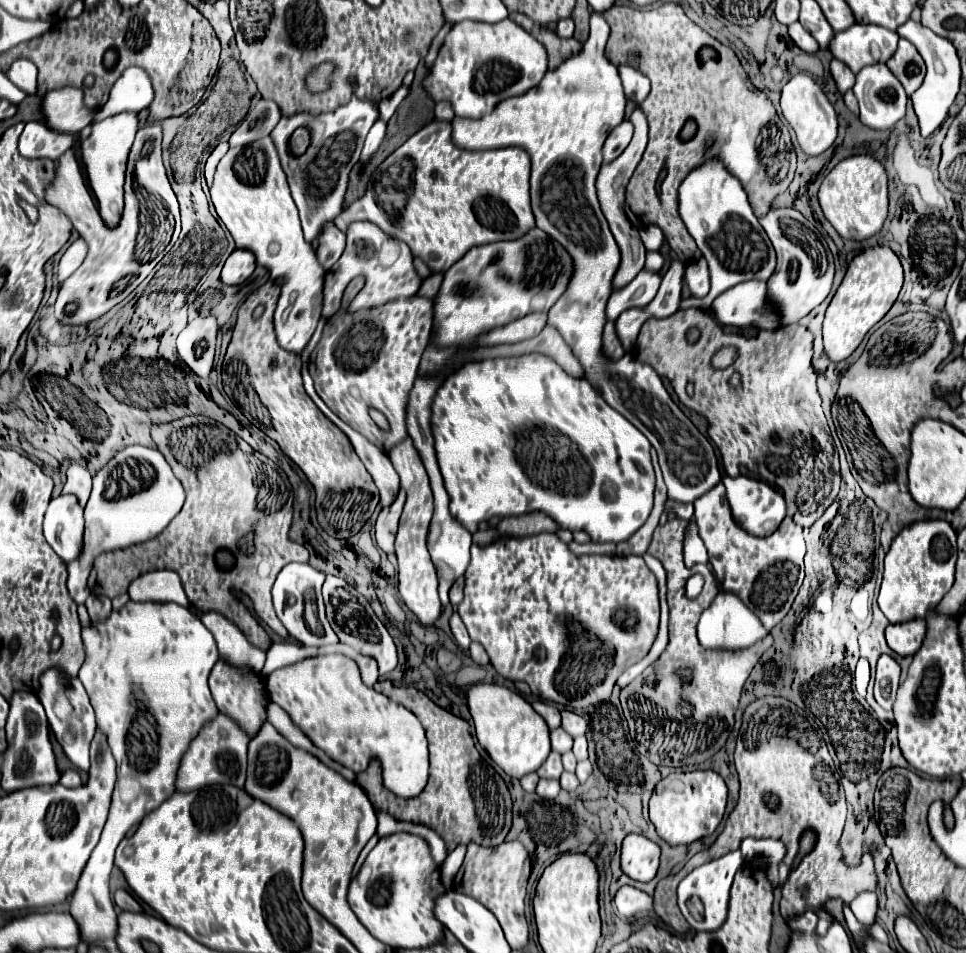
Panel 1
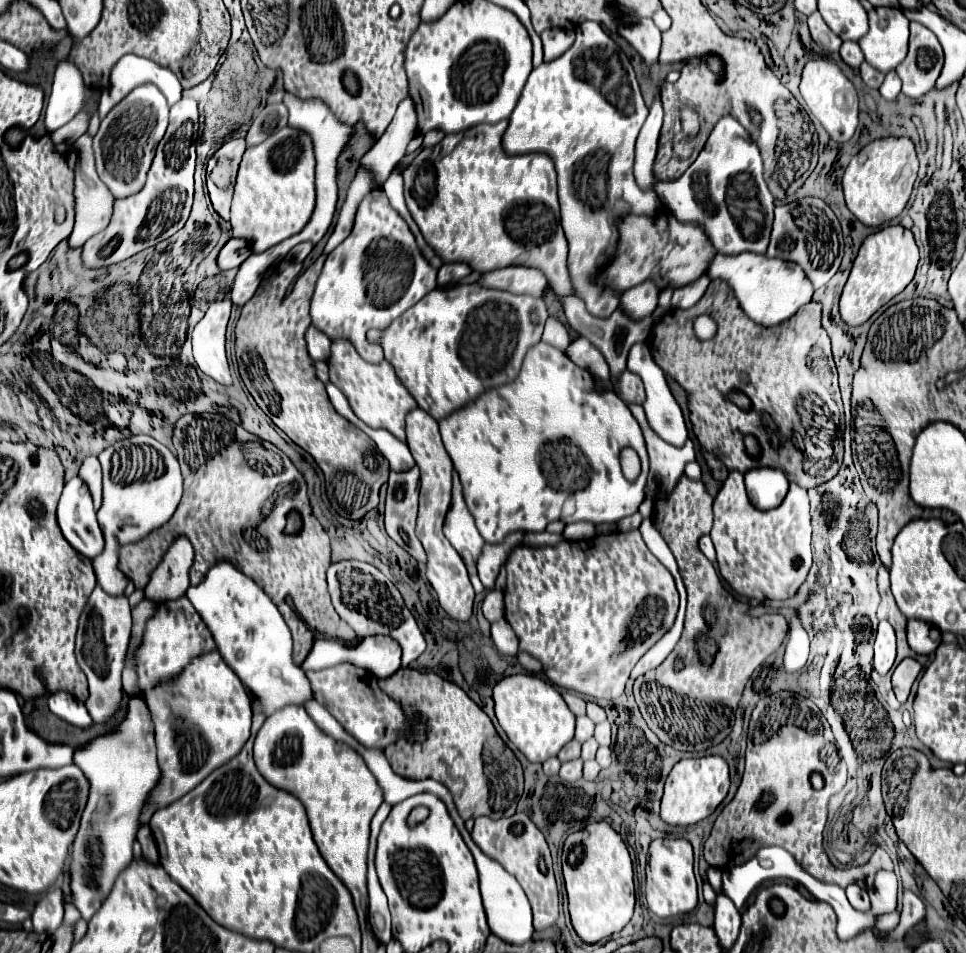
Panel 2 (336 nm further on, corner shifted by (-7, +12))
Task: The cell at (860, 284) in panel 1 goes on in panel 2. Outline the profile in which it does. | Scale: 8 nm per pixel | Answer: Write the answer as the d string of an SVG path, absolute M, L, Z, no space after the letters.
M889 225L877 233L871 233L861 245L859 255L853 263L851 275L845 283L845 289L839 301L841 319L849 327L863 325L867 319L871 319L871 315L877 309L887 305L895 295L899 295L911 283L917 263L919 263L919 249L909 229L901 225Z

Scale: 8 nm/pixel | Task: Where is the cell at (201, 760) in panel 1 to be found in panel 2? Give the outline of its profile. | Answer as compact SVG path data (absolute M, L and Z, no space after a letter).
M217 651L191 661L173 683L145 693L155 723L155 745L161 777L149 793L139 827L145 827L157 809L181 799L211 771L233 759L251 737L251 697L239 677L225 665Z

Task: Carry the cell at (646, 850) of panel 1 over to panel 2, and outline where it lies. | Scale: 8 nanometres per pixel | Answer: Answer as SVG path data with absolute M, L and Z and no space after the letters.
M655 839L647 859L645 899L651 913L657 917L673 917L689 913L697 905L697 883L693 875L693 849L687 839Z

